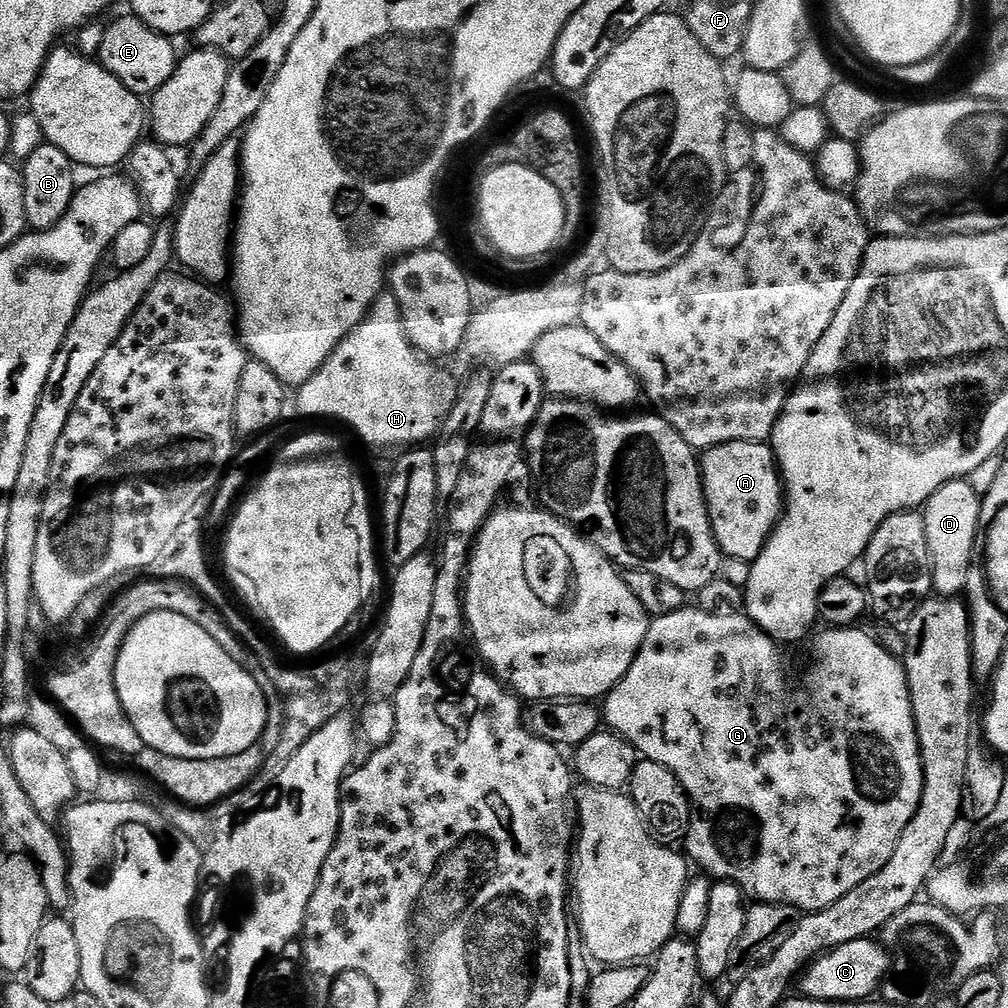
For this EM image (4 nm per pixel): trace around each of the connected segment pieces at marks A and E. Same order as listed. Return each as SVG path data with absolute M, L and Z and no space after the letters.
M726 442L707 449L699 461L708 517L721 553L729 561L756 560L784 511L784 486L771 443Z
M125 14L105 27L98 63L107 72L114 74L114 78L118 78L118 82L122 82L126 90L130 90L135 96L150 98L159 88L166 86L166 82L170 82L170 74L174 74L178 51L172 44L175 43L169 37L155 32L153 28L146 26L146 22Z

